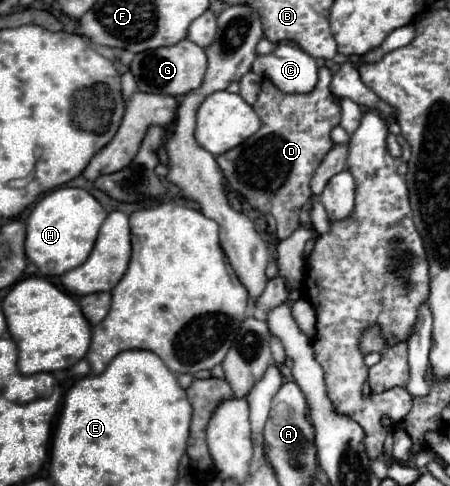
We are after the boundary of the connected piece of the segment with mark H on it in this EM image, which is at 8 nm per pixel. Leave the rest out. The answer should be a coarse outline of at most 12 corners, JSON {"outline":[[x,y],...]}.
{"outline":[[64,185],[28,216],[26,258],[48,278],[80,266],[108,212]]}

